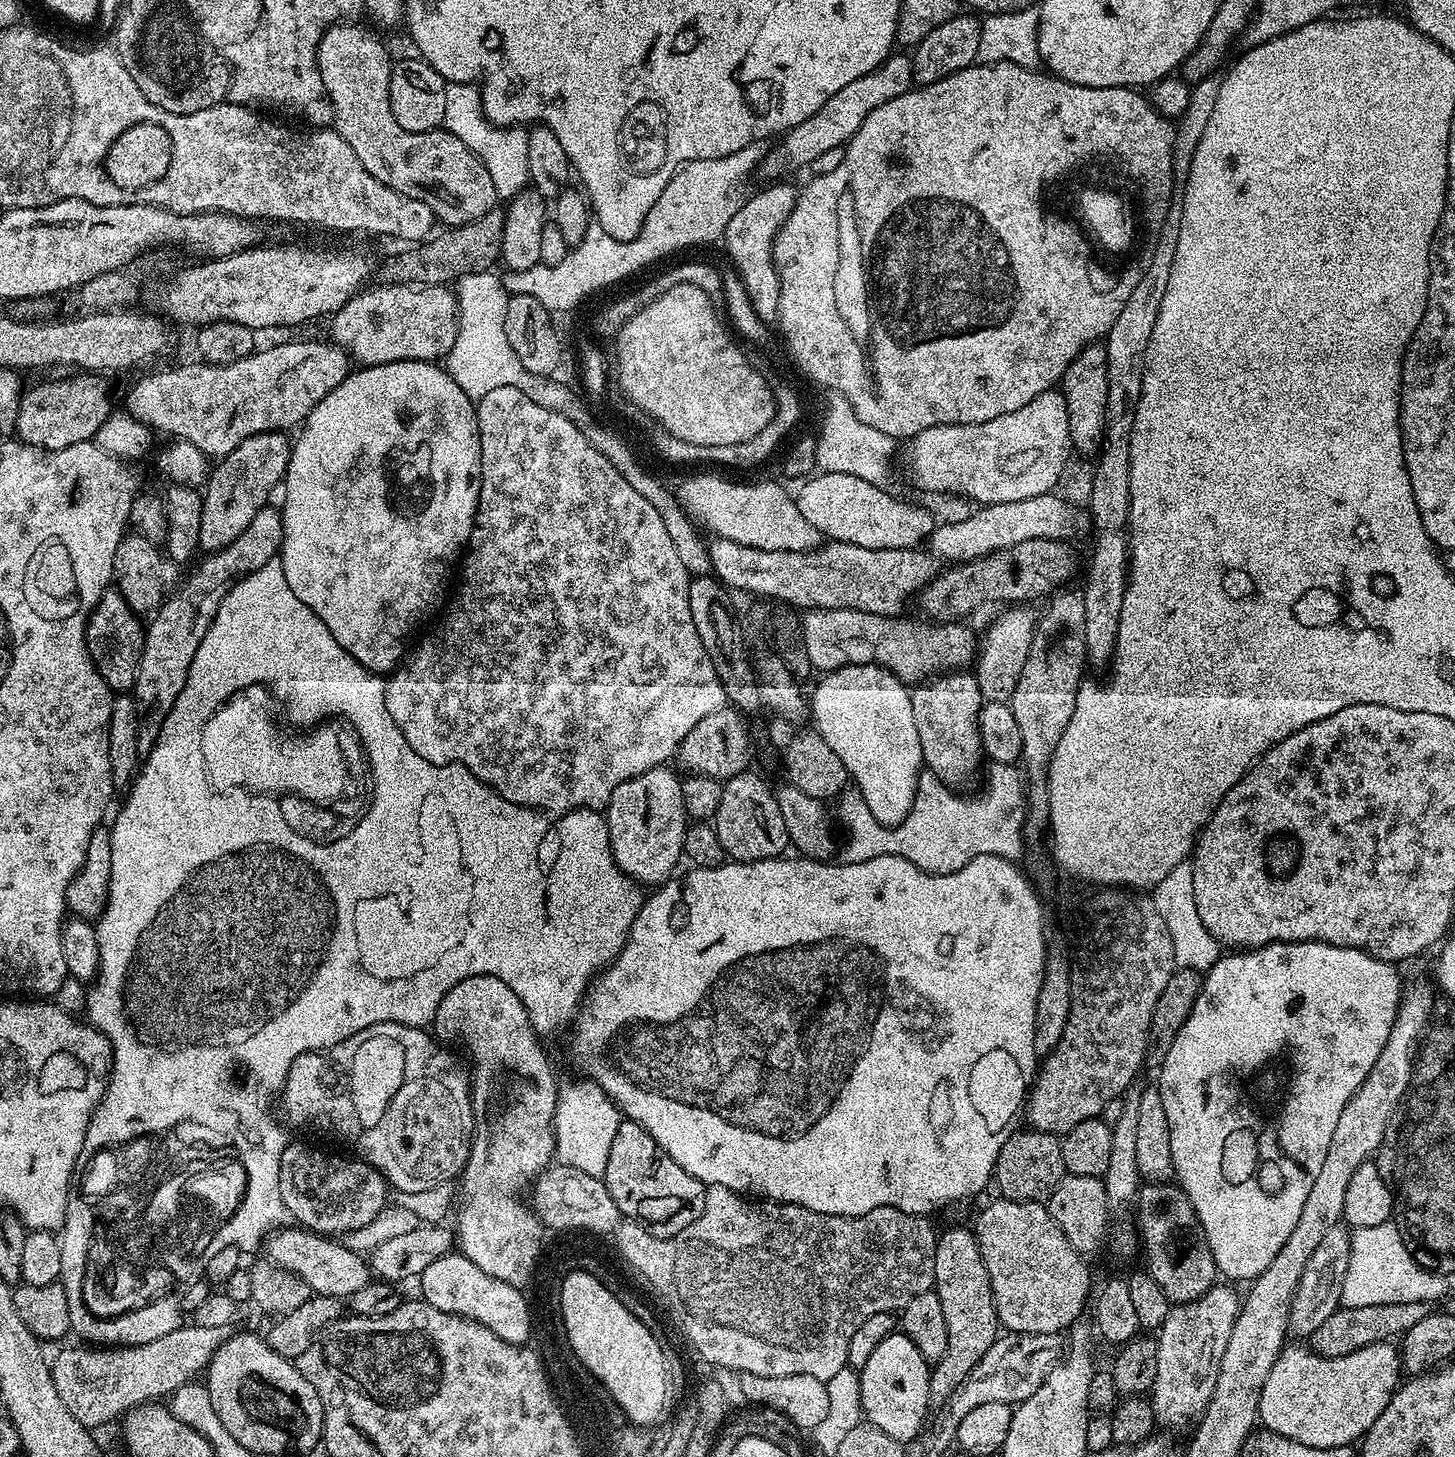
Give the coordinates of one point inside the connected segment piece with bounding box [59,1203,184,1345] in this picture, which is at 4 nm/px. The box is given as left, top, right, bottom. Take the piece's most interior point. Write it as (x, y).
(154, 1320)

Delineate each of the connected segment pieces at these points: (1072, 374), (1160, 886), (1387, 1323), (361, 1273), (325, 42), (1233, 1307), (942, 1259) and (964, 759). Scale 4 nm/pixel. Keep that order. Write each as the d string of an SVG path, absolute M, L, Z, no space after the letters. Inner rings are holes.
M1093 342L1073 358L1064 371L1062 381L1062 395L1066 404L1072 448L1075 451L1092 452L1099 444L1105 443L1108 423L1107 393L1107 350L1103 343Z
M1184 861L1157 883L1154 899L1156 907L1164 916L1167 929L1170 930L1171 941L1174 942L1175 962L1179 969L1192 969L1206 972L1220 959L1222 946L1213 935L1206 930L1202 918L1198 914L1195 899L1194 872L1191 861Z
M1426 1300L1418 1302L1386 1302L1374 1306L1341 1306L1336 1309L1326 1322L1313 1327L1310 1347L1319 1356L1345 1356L1351 1352L1362 1350L1371 1344L1382 1344L1403 1338L1406 1330L1410 1330L1422 1318L1434 1311L1433 1305ZM1396 1336L1396 1337L1395 1337Z
M304 1226L288 1227L277 1227L268 1236L267 1255L274 1264L290 1272L295 1279L308 1283L315 1295L347 1298L354 1294L354 1290L366 1286L366 1282L373 1279L374 1272L369 1261L361 1253L348 1250L339 1239L327 1240L327 1235Z
M360 22L333 24L326 29L316 47L322 86L328 91L332 103L334 131L342 137L346 146L350 146L350 150L354 150L354 158L358 158L358 162L366 166L366 174L378 178L378 182L390 186L398 194L406 194L418 202L426 202L426 206L430 206L441 225L455 226L480 220L482 214L498 204L494 182L486 171L486 166L482 166L475 154L446 130L411 132L398 126L398 118L394 118L394 110L390 110L393 57L388 57L383 42L370 29L356 23Z
M1224 1282L1217 1283L1215 1288L1202 1294L1202 1298L1169 1307L1166 1322L1158 1330L1160 1340L1155 1341L1158 1374L1154 1374L1150 1393L1150 1407L1159 1427L1160 1424L1164 1428L1191 1425L1203 1416L1214 1394L1218 1370L1222 1370L1222 1354L1226 1354L1226 1342L1230 1342L1242 1303L1235 1290L1227 1286L1232 1287Z
M952 1228L937 1237L934 1274L934 1291L942 1302L942 1315L946 1318L946 1354L931 1365L928 1398L933 1405L943 1406L964 1385L982 1354L990 1350L998 1335L998 1321L990 1277L971 1229Z
M964 670L941 674L911 689L914 723L921 738L927 771L933 772L952 790L963 789L960 788L963 784L970 783L980 768L980 759L986 756L979 730L982 689L977 677L968 674Z

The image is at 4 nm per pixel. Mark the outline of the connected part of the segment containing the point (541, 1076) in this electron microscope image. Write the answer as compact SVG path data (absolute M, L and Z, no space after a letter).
M471 976L458 982L458 986L451 988L442 998L434 1024L444 1024L444 1028L464 1028L464 1036L472 1036L472 1040L484 1040L484 1048L480 1048L480 1052L496 1052L500 1060L508 1060L508 1064L512 1064L512 1068L516 1068L516 1072L520 1072L520 1076L528 1080L528 1104L532 1104L528 1112L536 1112L536 1116L548 1116L548 1112L553 1115L556 1113L558 1083L552 1077L548 1056L540 1045L541 1037L528 1015L527 1006L520 1001L518 994L514 994L514 990L510 990L510 986L506 986L506 982L502 982L502 978Z

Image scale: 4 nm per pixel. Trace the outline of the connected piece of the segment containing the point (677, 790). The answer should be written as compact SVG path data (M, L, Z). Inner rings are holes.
M671 767L651 768L626 782L622 782L614 790L610 802L606 806L606 819L610 846L614 854L614 862L637 885L652 884L659 886L671 879L676 863L684 856L684 839L690 825L688 807L682 798L681 777L671 772Z

